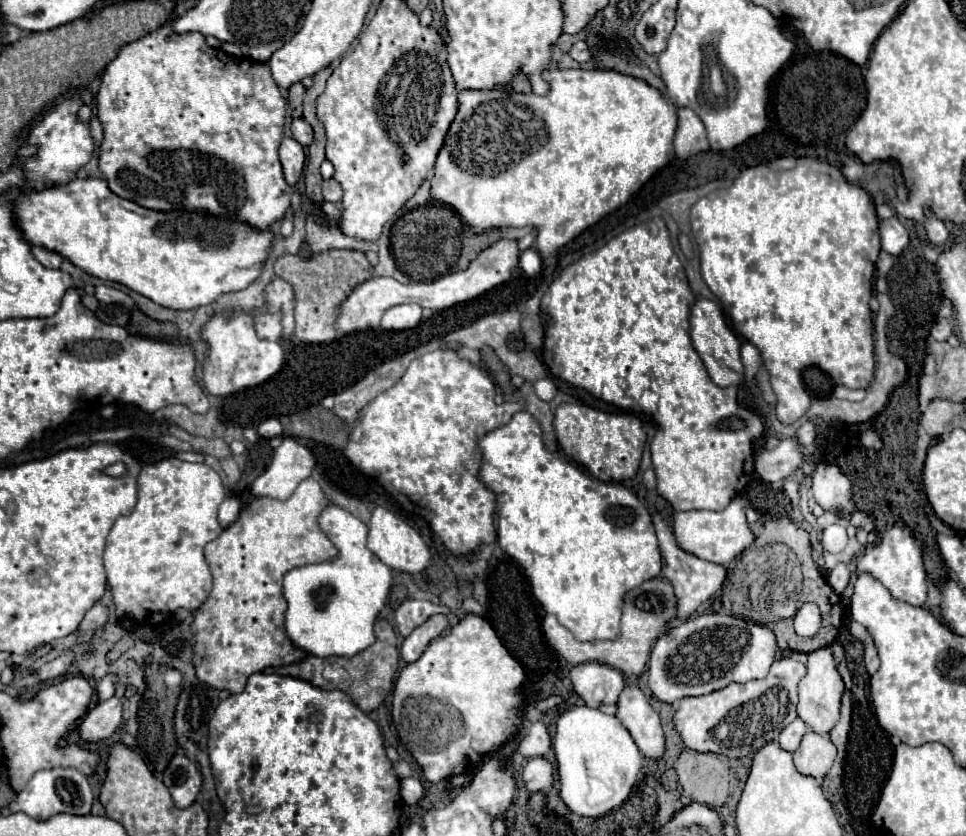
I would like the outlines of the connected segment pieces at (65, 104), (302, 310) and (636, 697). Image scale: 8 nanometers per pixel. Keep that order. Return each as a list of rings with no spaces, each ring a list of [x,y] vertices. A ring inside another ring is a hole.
[[[62,99],[60,103],[54,105],[54,109],[50,109],[32,129],[30,129],[30,137],[28,143],[30,145],[38,145],[38,155],[28,159],[24,165],[26,177],[28,177],[28,187],[36,187],[42,189],[46,187],[46,183],[52,185],[62,185],[68,183],[70,177],[90,161],[92,151],[94,151],[94,141],[90,137],[90,129],[88,123],[78,123],[76,113],[80,109],[80,101],[78,99]]]
[[[330,249],[324,253],[312,253],[310,257],[284,253],[276,259],[274,271],[288,281],[296,291],[296,331],[294,335],[308,343],[331,343],[337,338],[334,321],[338,317],[338,305],[346,301],[350,289],[374,275],[374,267],[362,251],[354,249]]]
[[[626,687],[616,703],[616,717],[628,729],[638,749],[650,757],[662,757],[664,753],[664,733],[658,713],[648,703],[646,695],[638,687]]]

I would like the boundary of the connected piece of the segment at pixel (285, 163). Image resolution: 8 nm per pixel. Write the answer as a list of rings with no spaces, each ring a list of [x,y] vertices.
[[[284,137],[282,145],[280,145],[280,163],[284,167],[284,177],[286,177],[288,185],[296,185],[296,181],[300,179],[304,161],[306,161],[304,147],[296,139]]]

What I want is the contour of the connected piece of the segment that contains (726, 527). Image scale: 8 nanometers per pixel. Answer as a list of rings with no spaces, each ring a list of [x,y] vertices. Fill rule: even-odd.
[[[738,496],[723,511],[688,511],[688,513],[676,513],[672,517],[672,529],[676,535],[678,545],[694,553],[700,559],[718,563],[718,565],[728,565],[734,561],[744,549],[748,549],[754,543],[754,533],[748,525],[745,509],[750,505],[746,496]]]

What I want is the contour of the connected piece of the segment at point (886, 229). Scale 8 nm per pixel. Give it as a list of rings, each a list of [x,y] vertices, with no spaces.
[[[890,217],[880,223],[880,239],[882,251],[890,253],[892,257],[898,257],[908,247],[908,233],[896,217]]]

